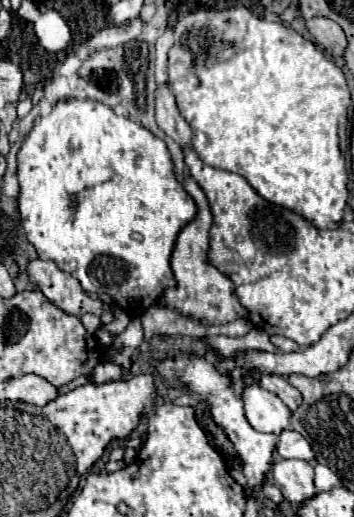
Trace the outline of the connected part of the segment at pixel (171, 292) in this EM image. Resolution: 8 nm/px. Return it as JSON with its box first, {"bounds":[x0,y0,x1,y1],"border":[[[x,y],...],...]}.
{"bounds":[160,178,248,324],"border":[[[194,178],[184,180],[184,190],[194,198],[198,210],[196,210],[196,218],[190,224],[186,224],[176,238],[176,246],[174,246],[172,260],[170,260],[176,286],[166,288],[160,302],[166,308],[176,308],[188,316],[200,318],[206,324],[226,324],[226,322],[232,322],[236,318],[248,318],[248,310],[240,304],[238,296],[234,294],[232,280],[228,280],[224,274],[216,272],[216,268],[212,268],[212,264],[206,262],[208,230],[212,226],[212,212],[210,212],[206,194]]]}

